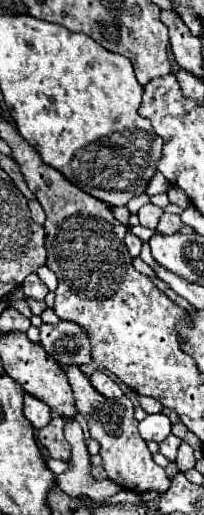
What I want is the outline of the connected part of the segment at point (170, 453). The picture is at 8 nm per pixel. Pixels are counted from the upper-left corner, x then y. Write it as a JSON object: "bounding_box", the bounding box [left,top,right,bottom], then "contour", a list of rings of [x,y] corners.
{"bounding_box":[160,435,182,461],"contour":[[[168,435],[168,437],[164,439],[164,443],[160,443],[160,451],[162,451],[162,455],[168,457],[170,461],[174,461],[180,443],[182,443],[182,439],[178,439],[176,435]]]}

